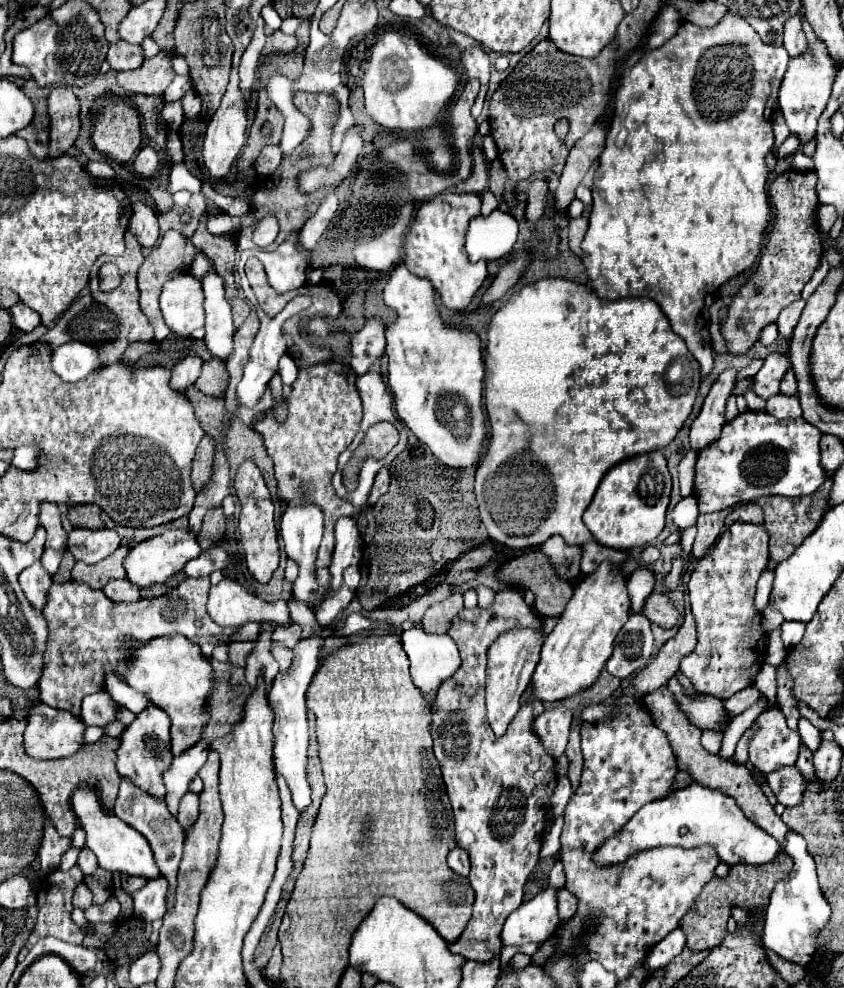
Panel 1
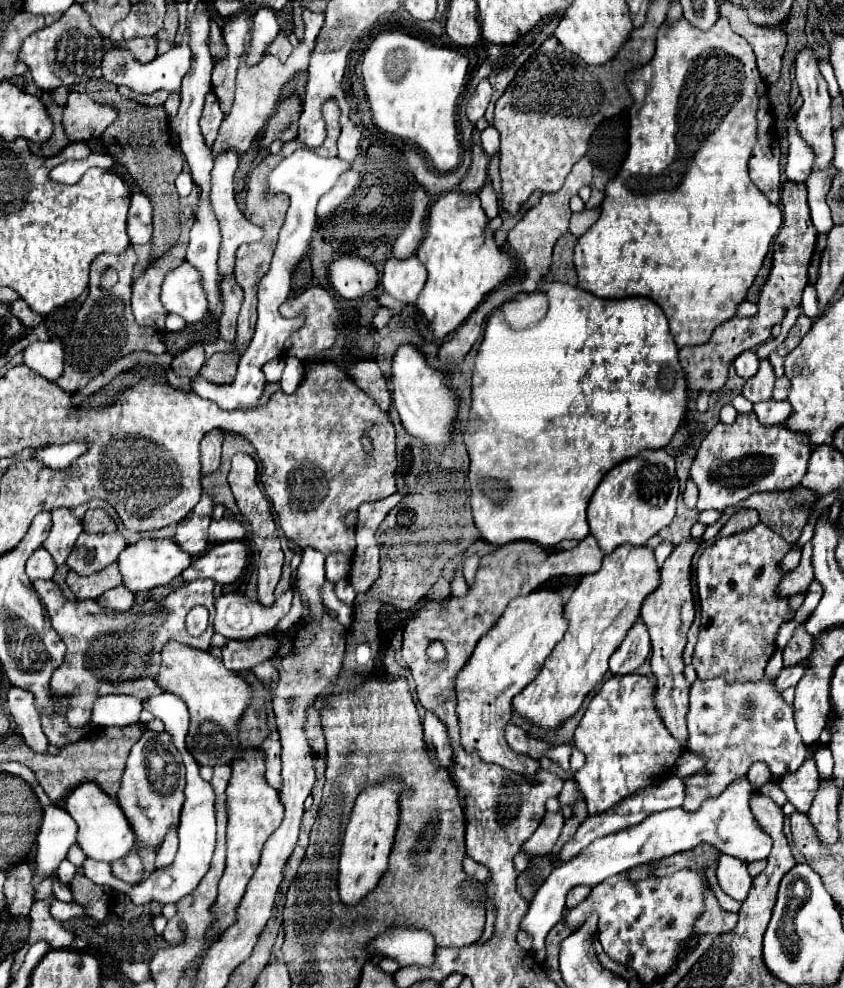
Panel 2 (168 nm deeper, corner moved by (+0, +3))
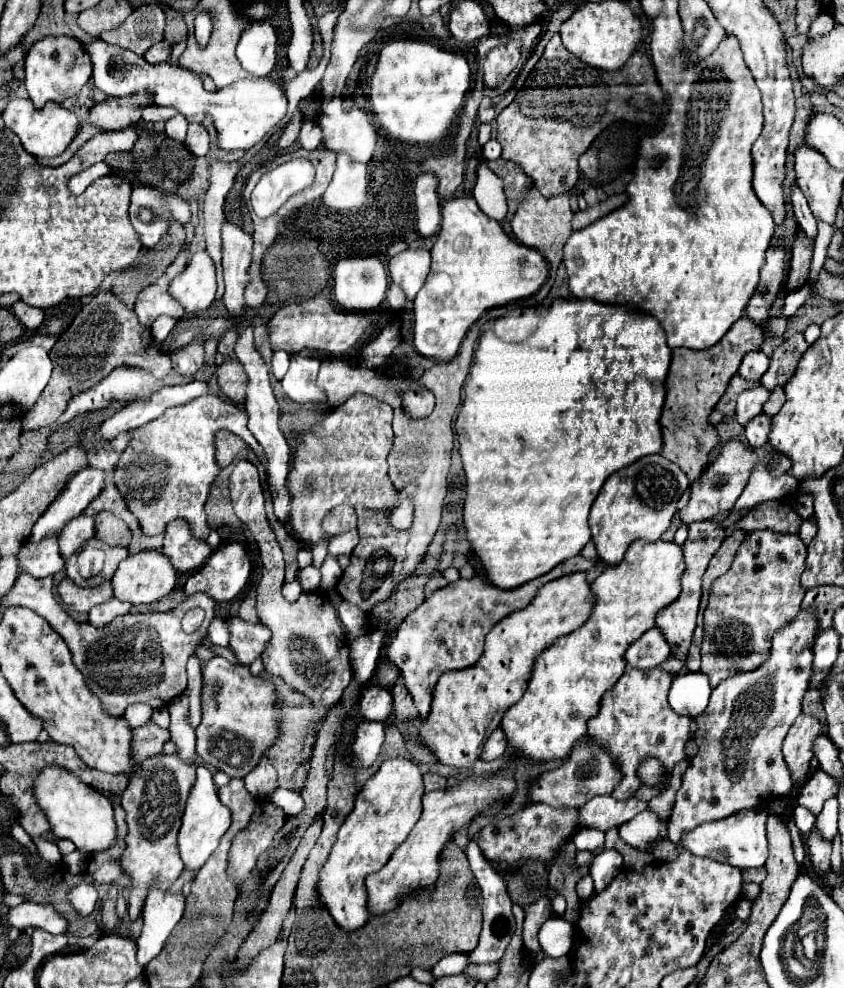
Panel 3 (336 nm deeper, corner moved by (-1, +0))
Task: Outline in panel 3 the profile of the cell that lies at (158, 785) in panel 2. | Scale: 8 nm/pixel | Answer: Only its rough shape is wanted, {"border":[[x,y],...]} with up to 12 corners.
{"border":[[157,754],[121,794],[129,918],[181,876],[193,766]]}

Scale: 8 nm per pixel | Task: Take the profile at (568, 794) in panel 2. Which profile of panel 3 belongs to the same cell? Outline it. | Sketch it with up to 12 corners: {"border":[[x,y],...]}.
{"border":[[595,796],[579,810],[587,828],[607,832],[629,822],[647,802]]}

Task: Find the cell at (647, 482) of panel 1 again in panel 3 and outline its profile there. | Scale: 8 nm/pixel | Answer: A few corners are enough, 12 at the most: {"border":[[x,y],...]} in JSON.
{"border":[[661,454],[615,472],[591,506],[599,558],[659,540],[689,488]]}

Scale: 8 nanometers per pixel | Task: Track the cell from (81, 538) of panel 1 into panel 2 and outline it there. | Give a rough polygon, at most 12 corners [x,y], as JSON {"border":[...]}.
{"border":[[82,531],[66,563],[92,575],[114,563],[126,539],[120,533]]}

